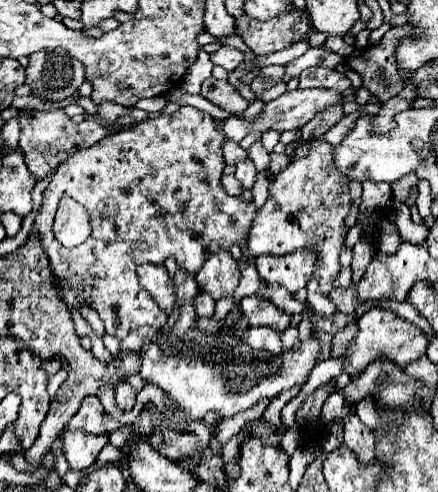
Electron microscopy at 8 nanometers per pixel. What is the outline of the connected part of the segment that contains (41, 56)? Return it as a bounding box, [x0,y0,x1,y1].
[25,50,83,102]

